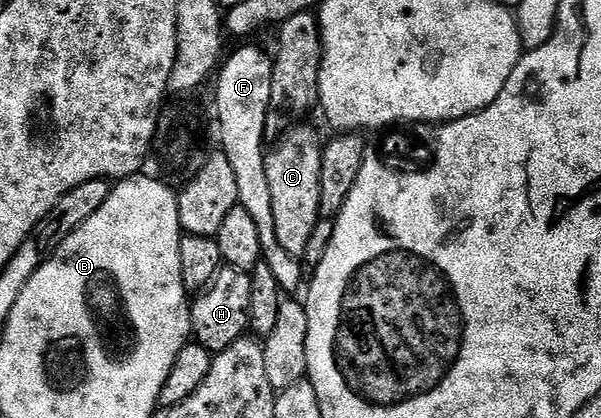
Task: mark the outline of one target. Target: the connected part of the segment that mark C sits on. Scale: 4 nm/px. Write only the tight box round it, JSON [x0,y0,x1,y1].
[265,122,321,257]

